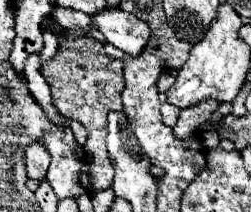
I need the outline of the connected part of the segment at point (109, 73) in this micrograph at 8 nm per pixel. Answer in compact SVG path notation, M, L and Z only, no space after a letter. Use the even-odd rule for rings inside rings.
M59 36L57 58L53 58L51 62L47 62L47 64L41 66L41 74L45 76L45 80L51 86L53 106L59 110L59 114L63 114L63 116L67 116L71 120L81 122L87 128L87 132L89 132L89 140L85 144L85 152L87 152L87 160L89 160L89 178L91 178L93 192L107 190L111 186L111 180L113 180L113 166L109 164L109 156L105 152L105 120L107 120L107 114L111 110L121 110L123 108L123 104L121 104L121 92L123 92L125 84L123 84L121 72L123 72L123 64L119 60L109 58L105 54L105 50L103 50L103 44L97 42L91 36L83 36L81 40Z

